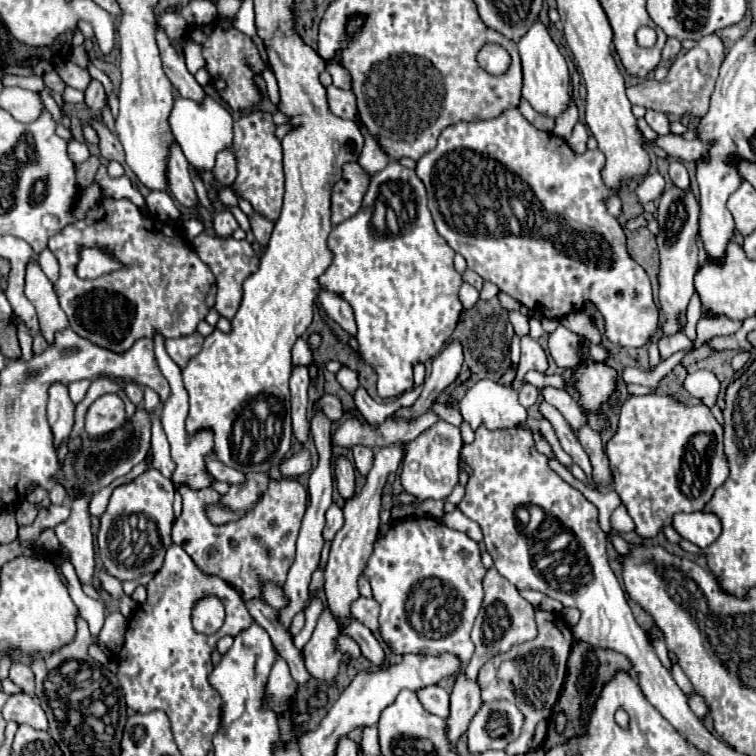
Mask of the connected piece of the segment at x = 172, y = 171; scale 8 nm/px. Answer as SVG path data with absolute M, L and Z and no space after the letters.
M177 142L169 146L169 158L167 158L167 184L173 194L173 198L183 208L197 208L197 194L193 188L193 182L189 178L187 170L187 158L183 158L183 152L179 150Z

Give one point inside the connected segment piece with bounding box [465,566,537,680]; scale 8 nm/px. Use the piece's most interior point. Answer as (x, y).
(505, 619)

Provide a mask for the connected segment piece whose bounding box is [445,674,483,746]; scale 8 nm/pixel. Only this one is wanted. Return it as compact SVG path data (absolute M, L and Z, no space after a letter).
M463 674L457 676L453 692L451 692L451 704L449 704L449 716L447 716L447 740L451 746L459 742L459 738L465 734L471 718L475 716L475 710L481 706L479 686L477 682L467 682Z

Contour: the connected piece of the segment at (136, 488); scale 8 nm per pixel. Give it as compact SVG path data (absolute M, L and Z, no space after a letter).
M147 468L135 480L113 490L107 510L99 518L97 532L97 554L107 574L115 576L119 582L127 582L137 580L143 574L155 574L163 568L165 550L173 544L173 494L173 482L165 478L157 468Z

